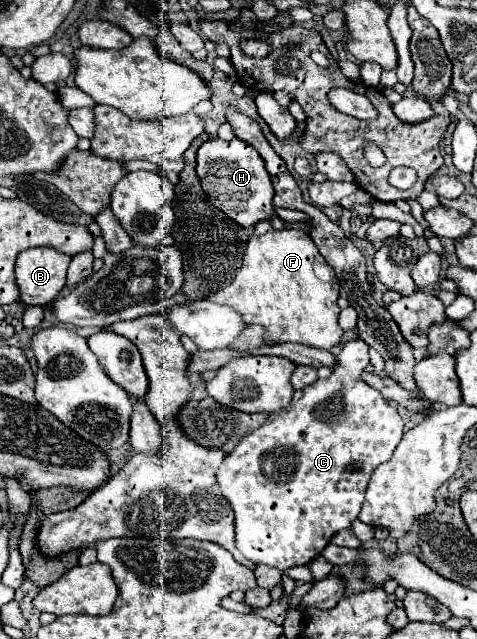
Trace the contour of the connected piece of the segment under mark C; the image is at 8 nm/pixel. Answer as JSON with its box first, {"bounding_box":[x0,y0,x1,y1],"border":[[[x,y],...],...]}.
{"bounding_box":[216,339,404,571],"border":[[[362,339],[346,341],[336,357],[338,363],[332,375],[302,389],[300,397],[294,391],[290,405],[270,413],[264,425],[246,435],[216,471],[222,495],[234,511],[236,549],[252,563],[266,563],[280,571],[308,565],[322,553],[334,533],[348,529],[358,517],[372,471],[392,459],[404,433],[404,421],[382,393],[364,385],[360,375],[370,363],[368,351],[370,347]]]}

